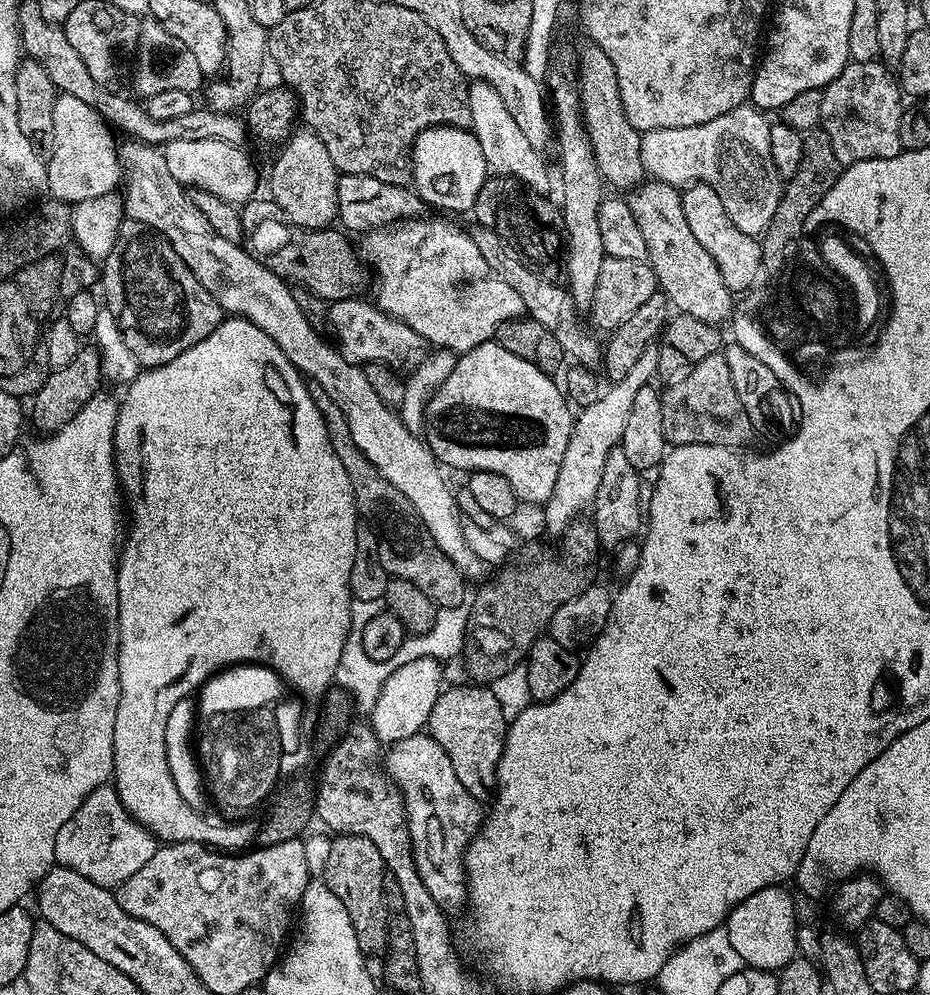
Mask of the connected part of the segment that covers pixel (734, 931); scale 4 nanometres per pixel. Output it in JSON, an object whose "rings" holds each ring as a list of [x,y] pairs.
{"rings":[[[773,886],[758,890],[728,914],[726,927],[730,934],[730,946],[738,950],[738,958],[749,968],[776,972],[785,968],[798,954],[796,904],[786,889],[784,886]]]}

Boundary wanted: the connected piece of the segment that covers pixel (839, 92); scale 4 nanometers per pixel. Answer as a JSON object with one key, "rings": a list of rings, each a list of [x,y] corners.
{"rings":[[[879,59],[870,62],[852,60],[844,67],[842,74],[834,78],[822,90],[822,118],[819,127],[830,138],[830,146],[834,146],[834,158],[842,166],[866,162],[874,158],[894,158],[902,151],[898,138],[898,126],[905,105],[900,105],[902,93],[897,79],[888,74],[889,69]]]}

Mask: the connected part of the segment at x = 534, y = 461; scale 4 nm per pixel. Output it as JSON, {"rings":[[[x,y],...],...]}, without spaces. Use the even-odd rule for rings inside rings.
{"rings":[[[489,342],[474,346],[457,359],[454,370],[436,388],[425,410],[426,443],[441,465],[465,468],[465,473],[497,472],[514,486],[517,501],[543,506],[552,496],[554,482],[558,482],[558,470],[562,466],[562,454],[566,454],[566,442],[572,433],[573,409],[566,399],[561,385],[538,366],[530,366],[518,354],[510,354],[500,344]]]}

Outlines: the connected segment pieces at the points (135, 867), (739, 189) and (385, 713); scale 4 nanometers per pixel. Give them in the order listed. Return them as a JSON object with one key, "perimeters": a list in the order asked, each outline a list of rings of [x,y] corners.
{"perimeters":[[[[105,786],[95,788],[84,799],[82,806],[78,806],[78,810],[74,810],[70,822],[66,822],[66,826],[62,826],[62,830],[58,830],[58,838],[54,842],[54,854],[59,867],[78,870],[78,874],[82,874],[82,878],[90,878],[90,882],[94,882],[98,886],[115,890],[122,882],[126,882],[126,878],[130,878],[130,874],[138,874],[138,870],[142,870],[142,866],[146,866],[146,862],[150,862],[150,858],[154,858],[157,847],[156,837],[147,832],[122,806],[115,787]]],[[[741,106],[726,114],[718,114],[718,118],[710,118],[710,122],[702,126],[645,132],[640,138],[644,171],[651,179],[673,186],[710,185],[714,194],[722,198],[726,214],[730,214],[734,226],[738,226],[742,234],[763,237],[770,226],[770,218],[774,218],[774,210],[778,210],[780,195],[784,193],[784,184],[774,166],[774,158],[770,158],[770,120],[764,116],[767,115],[755,106]]],[[[423,656],[408,663],[399,663],[387,676],[378,700],[368,714],[372,732],[381,743],[393,744],[402,738],[417,736],[423,731],[428,723],[430,711],[434,708],[434,702],[442,691],[440,668],[442,668],[441,663],[432,656]]]]}

